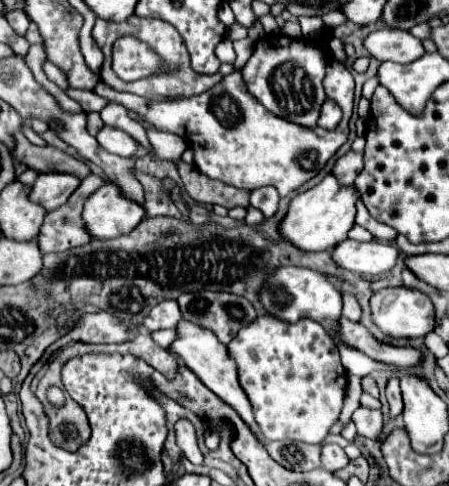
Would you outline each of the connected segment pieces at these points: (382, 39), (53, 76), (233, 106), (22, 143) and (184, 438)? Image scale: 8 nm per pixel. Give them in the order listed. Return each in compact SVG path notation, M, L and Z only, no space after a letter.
M379 29L365 37L363 41L367 53L377 61L395 61L395 63L411 63L419 59L425 49L417 37L401 29Z
M47 61L43 69L45 69L45 73L47 73L49 81L57 83L61 89L69 89L69 83L67 83L67 75L65 75L65 71L63 71L63 69L59 69L59 67L57 67L57 65L53 65L51 61Z
M329 61L327 75L323 79L323 89L327 98L339 101L339 107L343 111L343 119L333 131L325 131L321 127L299 127L297 123L285 121L269 113L247 91L245 81L237 71L225 75L223 81L217 83L213 89L189 99L149 101L145 97L137 97L131 93L113 91L105 83L97 83L95 93L107 97L109 101L117 101L125 109L137 111L157 130L187 133L187 143L195 153L195 165L209 179L223 181L245 191L273 185L279 191L279 195L285 197L291 191L299 189L305 181L315 177L317 167L325 165L335 155L335 151L347 141L347 123L354 108L355 82L353 75L349 73L349 69L345 69L341 61Z
M21 131L13 133L13 139L15 139L15 147L11 151L13 159L31 169L37 169L41 173L47 173L47 171L73 173L81 179L85 179L89 175L89 169L81 161L69 157L67 153L63 153L55 147L37 147L37 145L29 143Z
M181 419L177 425L175 425L175 431L177 431L177 443L179 447L183 449L185 457L191 461L191 463L201 463L203 461L203 455L197 447L197 437L195 437L195 429L193 425L187 421L187 419Z

